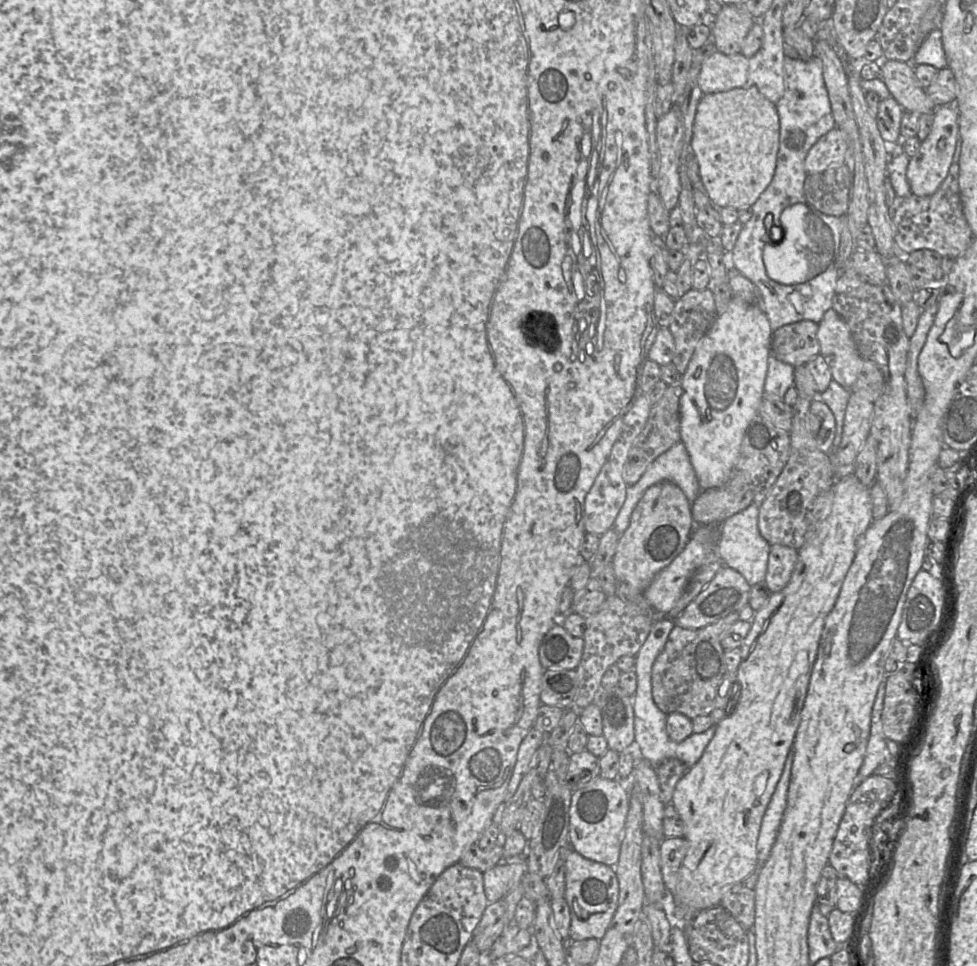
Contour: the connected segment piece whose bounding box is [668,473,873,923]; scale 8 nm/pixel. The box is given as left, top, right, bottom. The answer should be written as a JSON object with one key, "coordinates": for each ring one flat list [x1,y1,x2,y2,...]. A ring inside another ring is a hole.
{"coordinates":[[844,473,838,477,832,487,832,492,833,503,831,512,824,521,819,522,819,529,816,531,815,536,811,540,807,540,806,543,797,550,798,560,789,583,780,592,772,593,767,604,755,613,751,629,741,646,742,659,737,670,737,678,740,682,741,690,737,705,729,715,718,723,715,734,700,760,693,767,688,768,687,772,678,781,675,787,672,804,684,822,684,837,689,843,688,852,678,871,676,887,673,892,668,892,669,914,675,923,690,923,701,911,720,905,724,893,733,884,744,880,753,872,759,870,757,841,762,819,781,778,786,758,791,749,793,749,825,620,837,600,844,578,855,557,857,540,873,522,870,488,864,486,853,473]]}

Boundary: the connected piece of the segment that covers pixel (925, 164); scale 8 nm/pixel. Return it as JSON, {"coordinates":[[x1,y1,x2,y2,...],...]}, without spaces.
{"coordinates":[[945,104,937,107,934,112,931,131,921,142,916,155,910,158,907,168,907,179,912,194,926,197,933,195,939,189,953,163,953,155,959,135,958,112,954,104]]}

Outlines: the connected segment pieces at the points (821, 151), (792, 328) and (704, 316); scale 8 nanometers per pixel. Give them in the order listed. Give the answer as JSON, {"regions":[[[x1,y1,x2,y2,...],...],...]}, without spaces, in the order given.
{"regions":[[[834,127,821,136,808,151,804,161,807,175,823,172,831,165,842,165,847,148,846,135,839,128]],[[810,320,780,327,772,335,771,355,793,367,805,365,820,354,817,331,818,323]],[[690,289,679,299,675,300,673,320,668,329,673,335,675,343,672,364,676,367,679,374,683,375,685,373,697,345,706,335,717,316,714,296,710,289]]]}

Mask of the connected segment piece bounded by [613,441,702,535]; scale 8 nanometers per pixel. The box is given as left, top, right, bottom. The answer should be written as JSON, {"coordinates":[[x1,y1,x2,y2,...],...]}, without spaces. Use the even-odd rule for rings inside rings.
{"coordinates":[[682,441,656,458,640,480,628,486,625,502,613,525,619,535,628,528,632,512,646,490,652,485,666,481,677,485,691,504,702,491]]}

